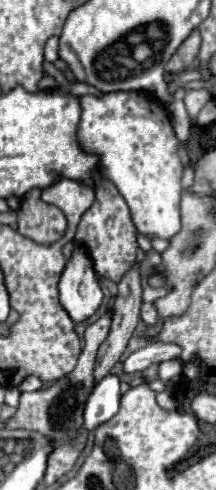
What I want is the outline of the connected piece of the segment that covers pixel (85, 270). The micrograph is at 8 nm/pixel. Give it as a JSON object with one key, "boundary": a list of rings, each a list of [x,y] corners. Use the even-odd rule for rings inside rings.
{"boundary":[[[78,246],[74,250],[70,262],[62,272],[58,290],[60,304],[74,324],[84,322],[98,310],[102,302],[102,290],[98,284],[98,276],[92,268],[92,260],[86,256],[84,248]]]}

